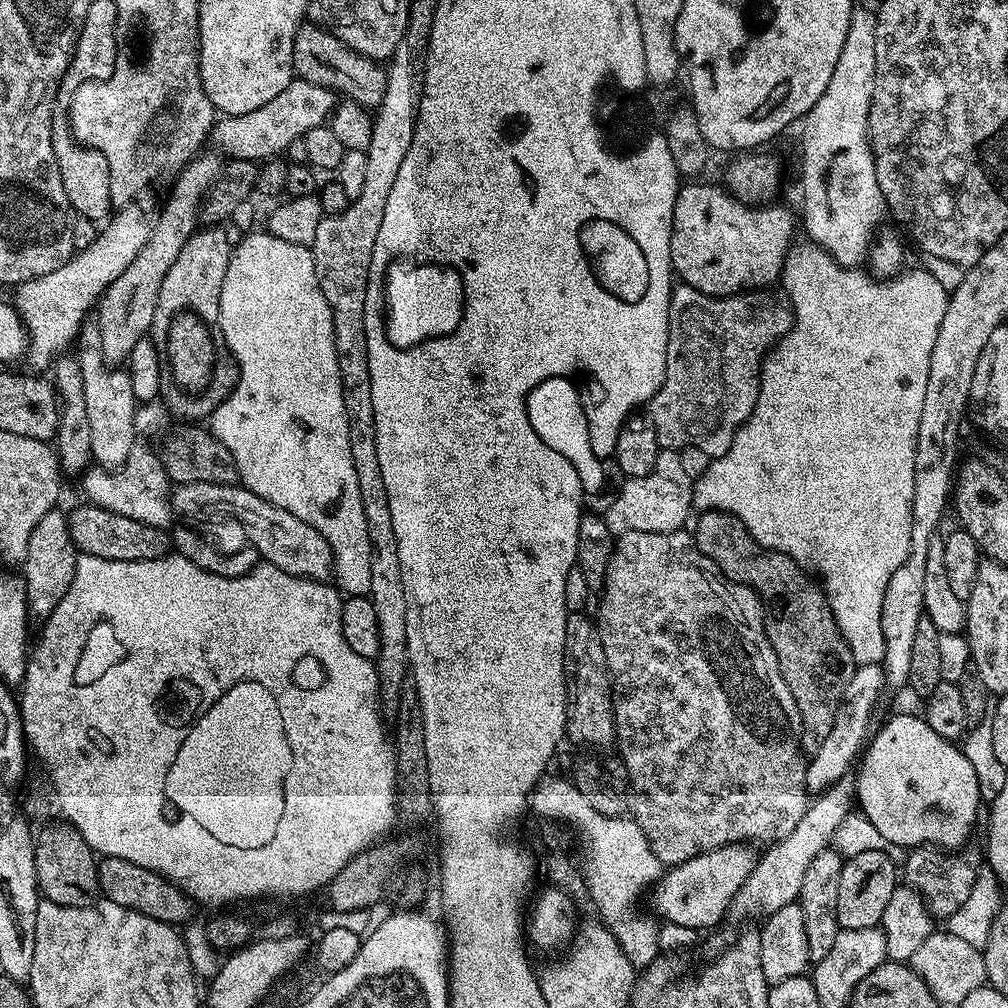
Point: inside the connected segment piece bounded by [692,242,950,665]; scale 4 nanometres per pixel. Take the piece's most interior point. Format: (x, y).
(823, 469)

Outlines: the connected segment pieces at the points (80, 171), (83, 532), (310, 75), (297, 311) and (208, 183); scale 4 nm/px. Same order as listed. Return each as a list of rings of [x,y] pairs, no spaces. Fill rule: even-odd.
[[[74,53],[64,80],[60,83],[52,115],[54,158],[58,158],[62,186],[66,186],[66,198],[70,198],[73,213],[76,216],[85,216],[97,222],[104,222],[109,219],[114,208],[110,196],[110,166],[97,148],[89,148],[87,144],[78,143],[76,135],[72,132],[72,120],[68,117],[68,101],[72,99],[72,91],[78,86],[80,86],[80,56]]]
[[[84,502],[81,508],[69,511],[67,518],[70,538],[76,543],[76,551],[86,556],[114,562],[150,562],[173,551],[171,535],[165,529],[126,518],[122,514],[114,514],[91,502]]]
[[[309,23],[300,27],[294,38],[294,46],[296,50],[292,53],[292,66],[299,79],[338,90],[341,97],[355,100],[365,106],[379,105],[383,99],[384,95],[380,93],[380,78],[386,74],[385,69],[369,56],[363,56],[362,53],[346,46],[346,42],[336,40],[334,44],[333,37],[320,25]],[[332,44],[336,47],[336,52],[332,49]]]
[[[267,230],[252,232],[233,247],[219,290],[220,332],[240,367],[240,377],[236,389],[213,410],[210,431],[230,450],[239,483],[258,494],[258,498],[314,526],[332,551],[335,583],[348,596],[368,596],[372,548],[351,458],[350,426],[334,346],[332,311],[316,277],[311,247],[286,242]]]
[[[209,151],[191,159],[175,177],[171,185],[172,193],[169,194],[156,225],[154,222],[149,227],[146,244],[130,262],[130,266],[126,266],[126,270],[122,270],[118,278],[114,278],[114,282],[98,302],[100,348],[105,360],[109,362],[127,361],[130,350],[134,350],[136,343],[149,335],[154,310],[158,306],[158,290],[162,290],[162,278],[170,274],[170,266],[174,266],[174,262],[182,254],[182,246],[186,246],[193,232],[197,231],[198,217],[205,197],[221,177],[222,160],[220,162],[220,156],[215,151]]]

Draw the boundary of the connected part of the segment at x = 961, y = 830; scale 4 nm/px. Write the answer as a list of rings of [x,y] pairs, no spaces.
[[[919,715],[896,716],[875,736],[859,761],[860,773],[854,776],[859,811],[897,849],[962,847],[982,807],[978,779],[963,751],[942,734],[934,734]]]

